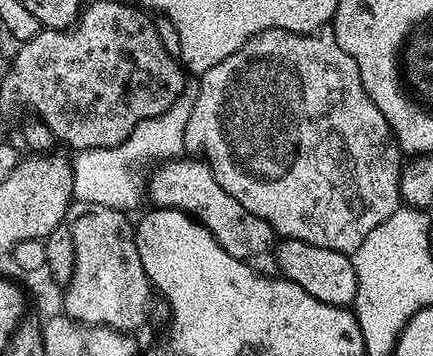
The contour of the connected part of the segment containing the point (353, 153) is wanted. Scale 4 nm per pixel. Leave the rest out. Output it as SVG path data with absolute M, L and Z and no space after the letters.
M270 28L257 34L252 40L246 40L229 58L217 62L209 70L205 70L198 77L199 93L193 105L193 112L185 126L184 146L188 153L202 158L211 167L213 178L221 182L221 190L225 194L233 194L249 214L257 214L257 218L267 220L271 229L280 237L288 240L309 242L313 246L321 246L325 250L337 250L353 254L361 242L369 234L369 230L377 230L385 218L389 218L401 207L399 194L399 178L405 167L405 156L399 143L395 141L393 130L389 122L385 122L385 114L377 110L373 98L365 90L361 82L361 70L357 70L357 62L341 50L334 31L320 30L318 32L286 32Z

